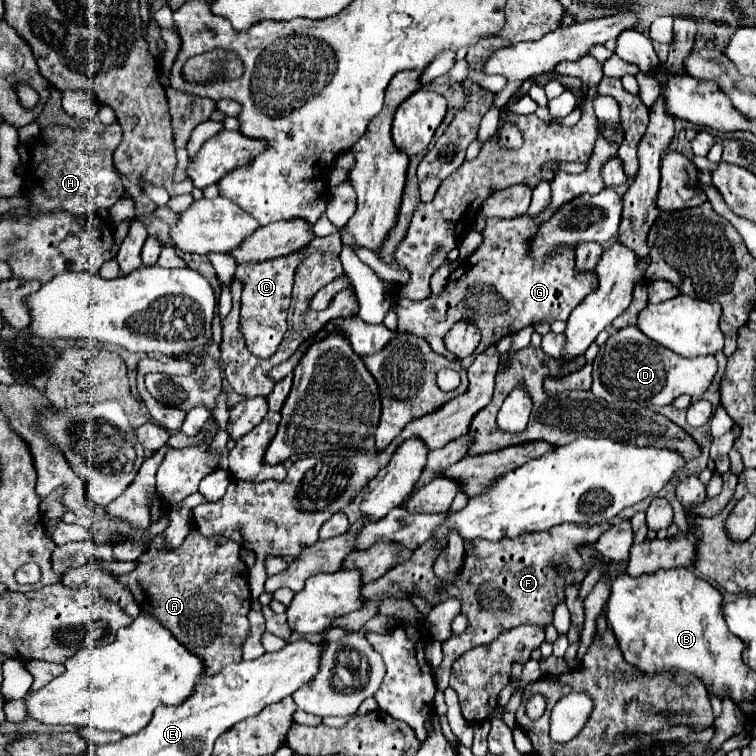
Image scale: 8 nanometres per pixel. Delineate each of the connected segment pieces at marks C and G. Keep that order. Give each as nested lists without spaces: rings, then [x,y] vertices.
[[[292,253],[286,257],[262,261],[262,263],[237,265],[234,280],[244,284],[241,297],[240,331],[246,339],[246,347],[258,357],[272,355],[286,333],[286,311],[290,307],[294,275],[300,263],[302,263],[302,255]]]
[[[600,95],[594,97],[594,111],[598,117],[598,139],[596,139],[596,149],[592,151],[592,157],[586,165],[584,173],[570,175],[564,171],[558,171],[556,177],[552,179],[552,199],[548,207],[538,215],[530,217],[528,213],[514,217],[514,219],[488,219],[486,229],[482,231],[484,239],[480,247],[468,257],[468,261],[462,261],[456,271],[448,277],[448,283],[440,295],[430,293],[426,299],[412,301],[408,297],[396,297],[392,303],[392,311],[398,315],[398,331],[400,333],[410,333],[416,337],[422,337],[434,353],[446,357],[446,359],[456,359],[454,353],[450,353],[444,347],[444,335],[460,321],[468,319],[478,327],[482,333],[482,341],[476,347],[476,351],[462,359],[462,367],[468,369],[474,359],[490,345],[496,345],[502,337],[514,335],[526,325],[534,325],[540,321],[566,321],[574,307],[598,287],[596,273],[584,273],[578,275],[574,269],[574,251],[558,251],[554,259],[548,263],[532,263],[528,259],[528,239],[534,235],[536,227],[544,221],[550,219],[562,203],[568,199],[574,199],[576,195],[582,193],[598,193],[604,189],[604,181],[600,177],[602,167],[606,165],[608,159],[612,159],[618,151],[616,143],[608,137],[604,137],[606,125],[618,127],[620,125],[620,103],[610,97],[610,95]]]

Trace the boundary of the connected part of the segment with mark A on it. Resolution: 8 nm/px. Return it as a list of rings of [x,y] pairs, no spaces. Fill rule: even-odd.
[[[194,527],[180,547],[170,551],[148,547],[136,559],[134,571],[116,577],[144,613],[152,615],[184,647],[204,659],[210,677],[222,667],[242,661],[242,645],[250,631],[246,619],[252,601],[248,569],[238,553],[240,545],[236,541],[224,535],[206,537]]]

